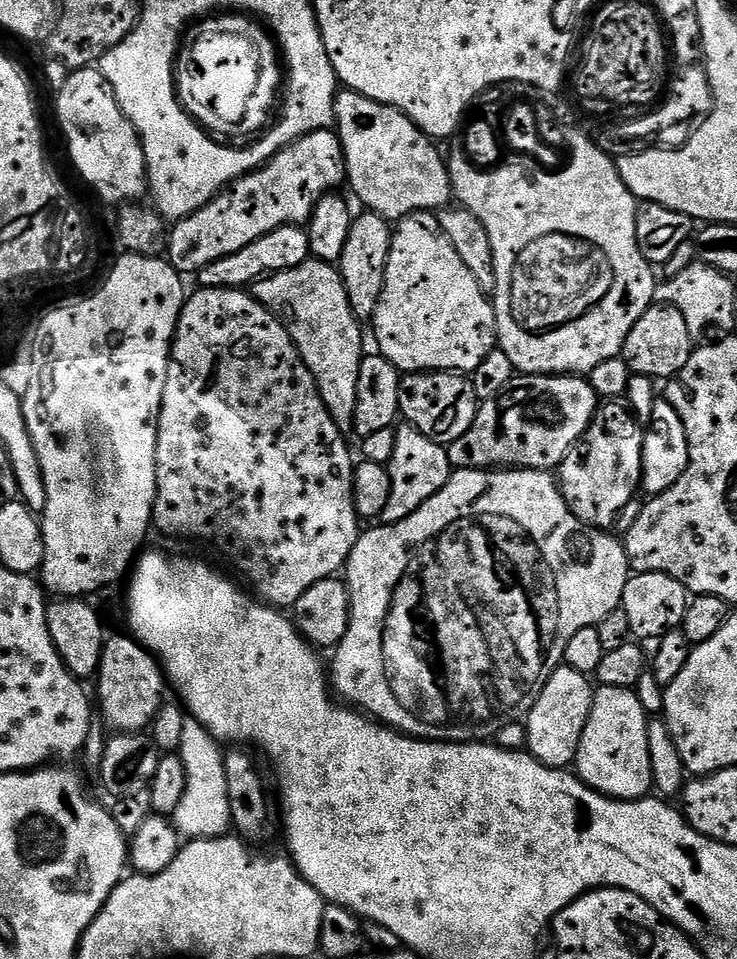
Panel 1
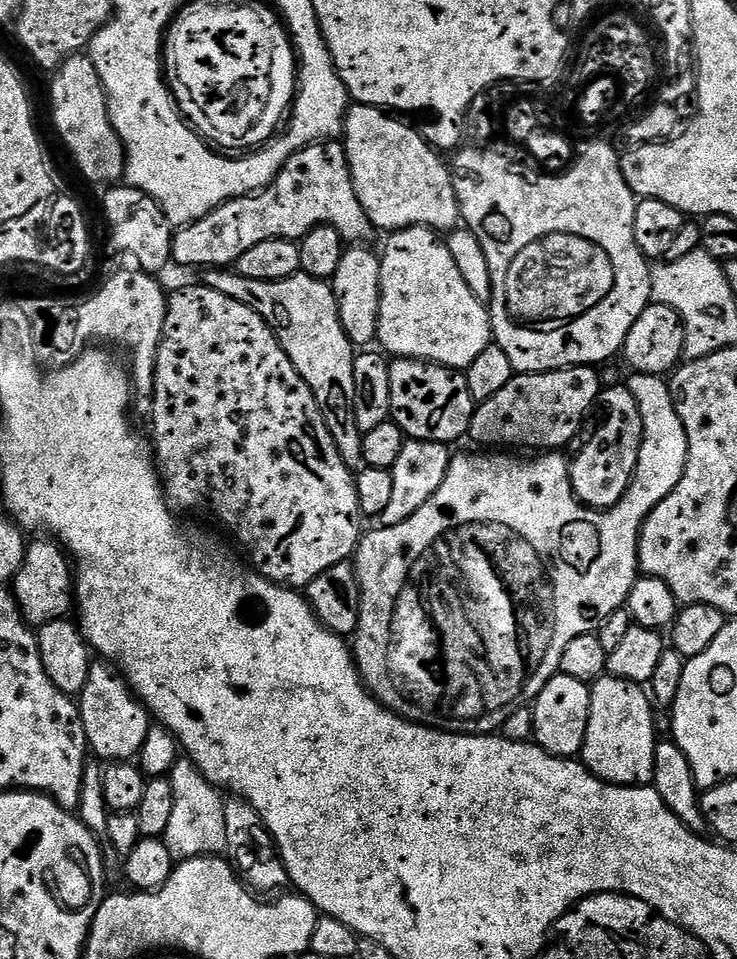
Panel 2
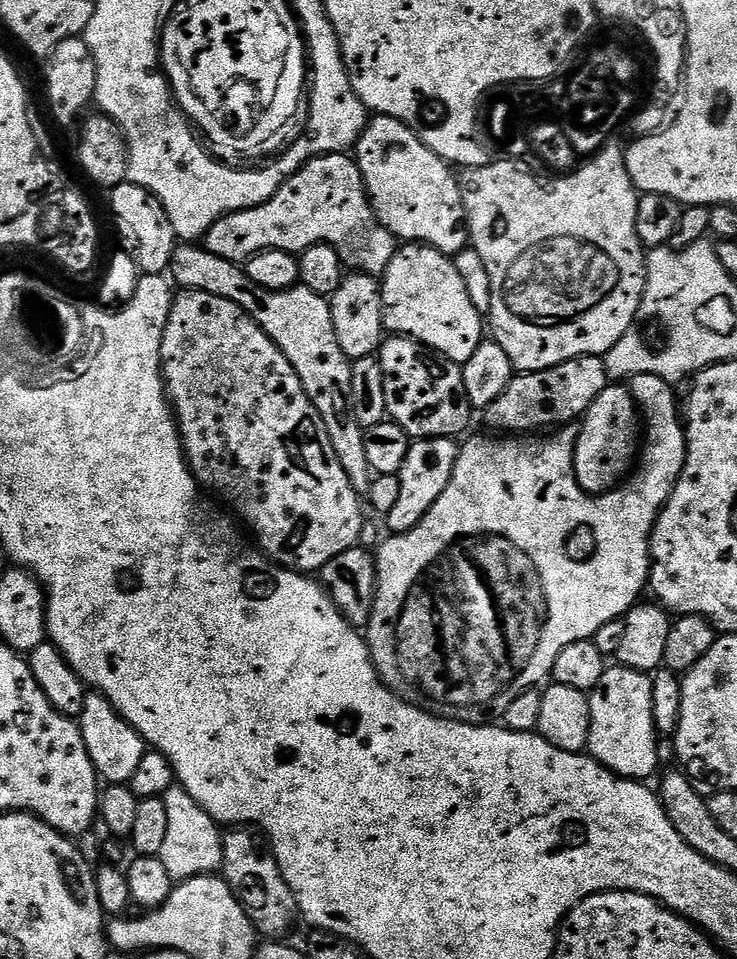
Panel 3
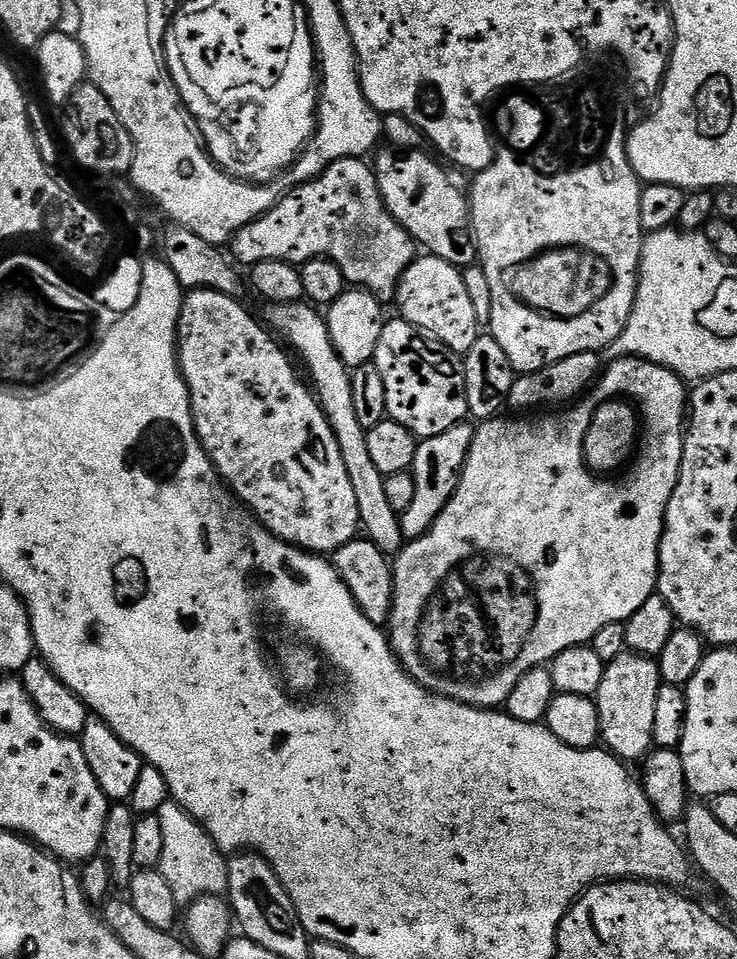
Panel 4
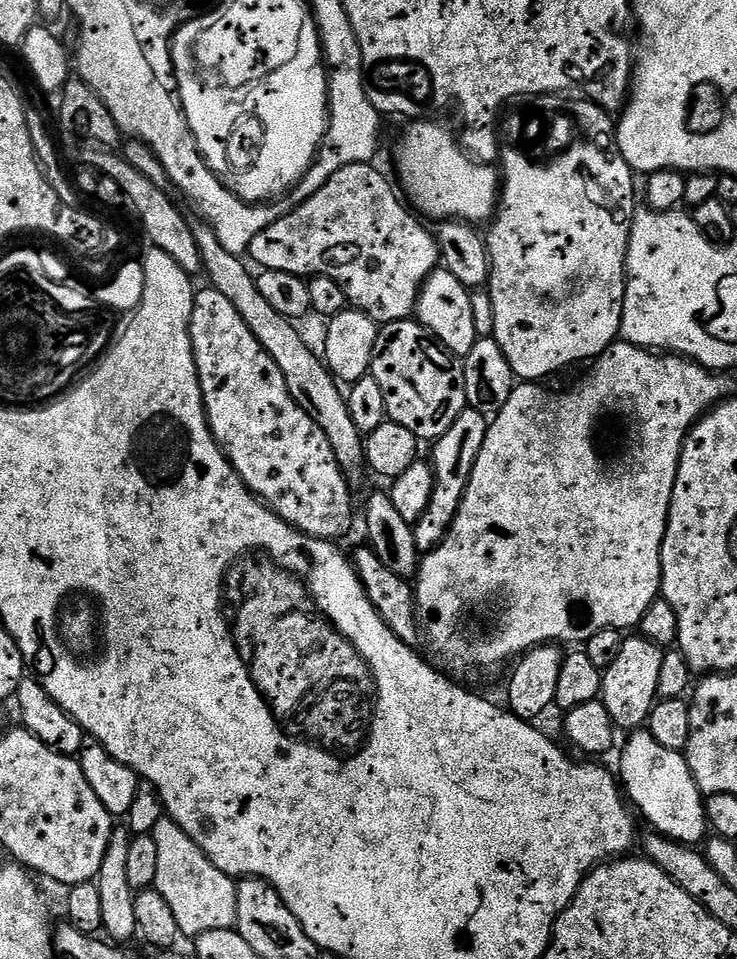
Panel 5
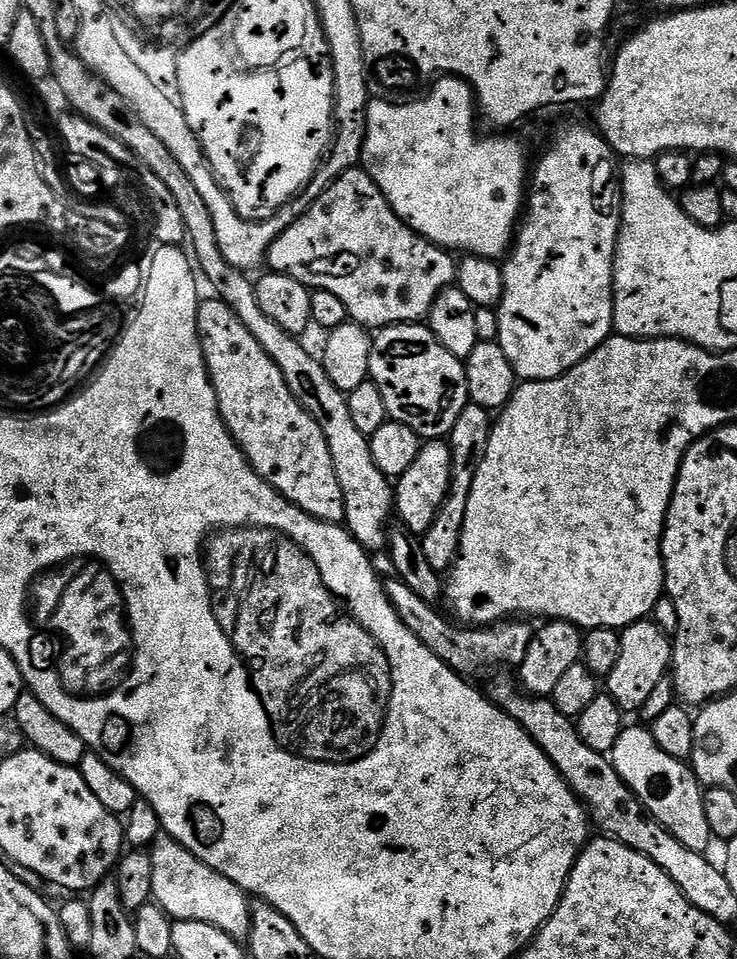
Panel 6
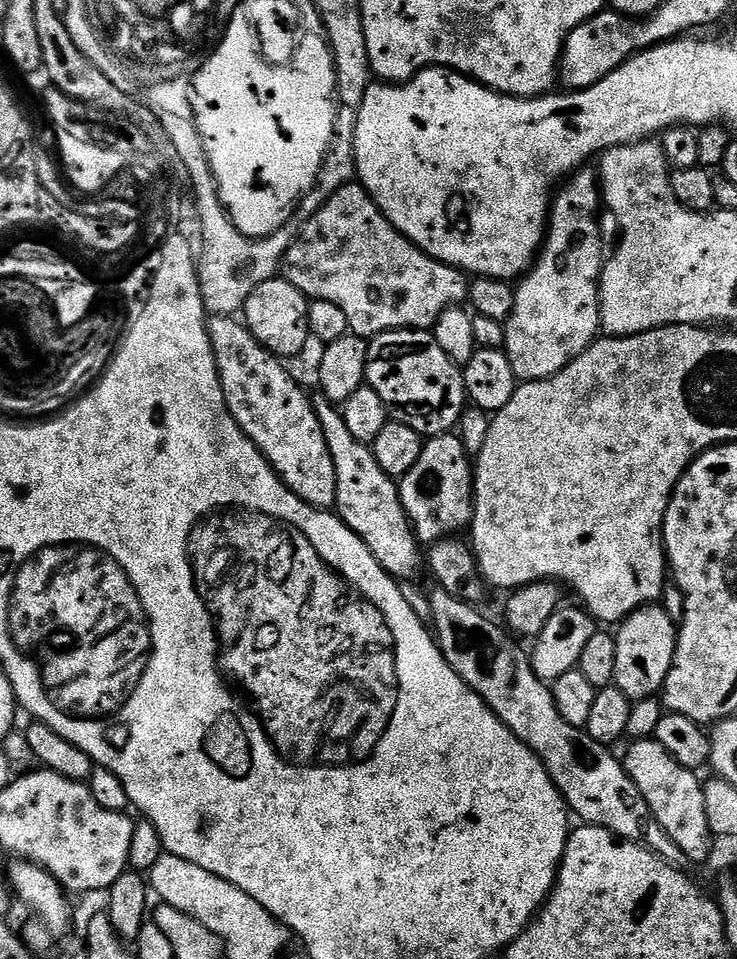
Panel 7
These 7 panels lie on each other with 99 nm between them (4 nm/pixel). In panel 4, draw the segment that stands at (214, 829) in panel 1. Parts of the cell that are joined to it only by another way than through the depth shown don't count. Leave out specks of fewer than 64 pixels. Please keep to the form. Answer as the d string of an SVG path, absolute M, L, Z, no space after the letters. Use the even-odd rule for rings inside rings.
M171 798L160 807L158 815L162 822L162 858L158 871L170 882L177 905L187 906L202 896L223 897L228 890L228 860L210 834Z

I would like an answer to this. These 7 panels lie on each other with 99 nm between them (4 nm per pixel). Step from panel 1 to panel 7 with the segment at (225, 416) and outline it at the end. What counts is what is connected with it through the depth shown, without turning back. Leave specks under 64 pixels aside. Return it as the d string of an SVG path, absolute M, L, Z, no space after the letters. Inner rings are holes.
M212 314L207 321L210 346L214 350L214 362L228 413L248 435L250 442L258 446L291 492L310 506L331 509L338 494L338 478L326 446L326 434L322 434L318 414L314 414L312 396L304 393L299 382L284 369L285 361L266 350L262 342L254 338L248 325L235 315Z

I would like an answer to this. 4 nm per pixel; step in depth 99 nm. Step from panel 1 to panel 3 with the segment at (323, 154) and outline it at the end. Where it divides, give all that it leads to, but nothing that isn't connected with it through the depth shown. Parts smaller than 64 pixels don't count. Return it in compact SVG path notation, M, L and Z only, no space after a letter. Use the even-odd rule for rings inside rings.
M342 152L316 156L313 160L308 160L302 166L302 170L298 170L298 174L294 174L280 187L274 198L262 202L257 208L247 208L214 222L214 226L210 226L202 241L203 248L210 254L218 254L218 258L226 258L238 265L243 265L251 256L266 250L299 254L310 246L319 244L329 244L344 263L345 269L362 276L377 278L383 277L398 247L394 233L382 226L375 210L372 209L372 201L368 198L368 191L355 159Z

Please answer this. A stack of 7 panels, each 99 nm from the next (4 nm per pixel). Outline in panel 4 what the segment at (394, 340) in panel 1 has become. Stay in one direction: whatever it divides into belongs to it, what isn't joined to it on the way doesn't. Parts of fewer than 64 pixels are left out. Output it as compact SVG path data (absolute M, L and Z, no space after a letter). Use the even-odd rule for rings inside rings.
M421 255L413 260L396 287L394 304L400 307L399 315L432 339L442 342L457 354L466 354L474 346L478 325L474 306L466 291L463 271L437 256Z

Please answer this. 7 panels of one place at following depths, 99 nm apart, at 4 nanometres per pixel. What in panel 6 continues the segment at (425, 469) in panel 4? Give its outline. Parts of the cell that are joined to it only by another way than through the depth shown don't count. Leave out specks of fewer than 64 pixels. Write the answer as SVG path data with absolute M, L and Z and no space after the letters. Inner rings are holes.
M469 402L462 410L462 414L458 414L458 422L454 422L451 432L446 437L448 449L452 451L450 486L430 530L422 533L420 541L422 554L426 554L426 562L430 562L430 566L435 572L447 573L452 563L456 561L456 555L460 549L460 539L462 538L466 502L470 498L470 490L474 478L478 474L478 466L486 454L486 446L490 442L493 423L494 420L489 409Z

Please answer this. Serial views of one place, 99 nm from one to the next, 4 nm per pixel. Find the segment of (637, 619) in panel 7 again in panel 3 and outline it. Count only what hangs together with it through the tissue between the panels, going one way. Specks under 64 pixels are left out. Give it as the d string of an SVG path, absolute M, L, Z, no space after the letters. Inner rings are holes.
M623 666L605 667L602 682L592 689L587 755L625 780L647 781L656 772L658 733L652 713L652 676Z

